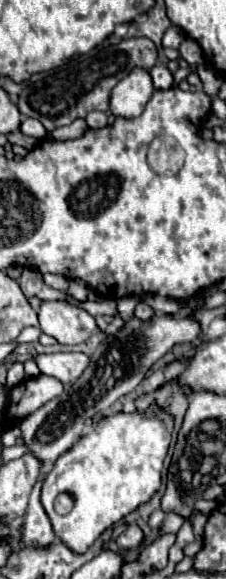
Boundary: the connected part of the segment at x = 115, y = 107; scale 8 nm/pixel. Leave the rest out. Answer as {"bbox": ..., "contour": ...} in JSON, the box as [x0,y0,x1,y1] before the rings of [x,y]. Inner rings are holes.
{"bbox":[110,67,154,119],"contour":[[[136,67],[112,89],[110,113],[114,117],[134,119],[142,113],[152,93],[154,93],[154,87],[152,87],[152,79],[148,71]]]}

